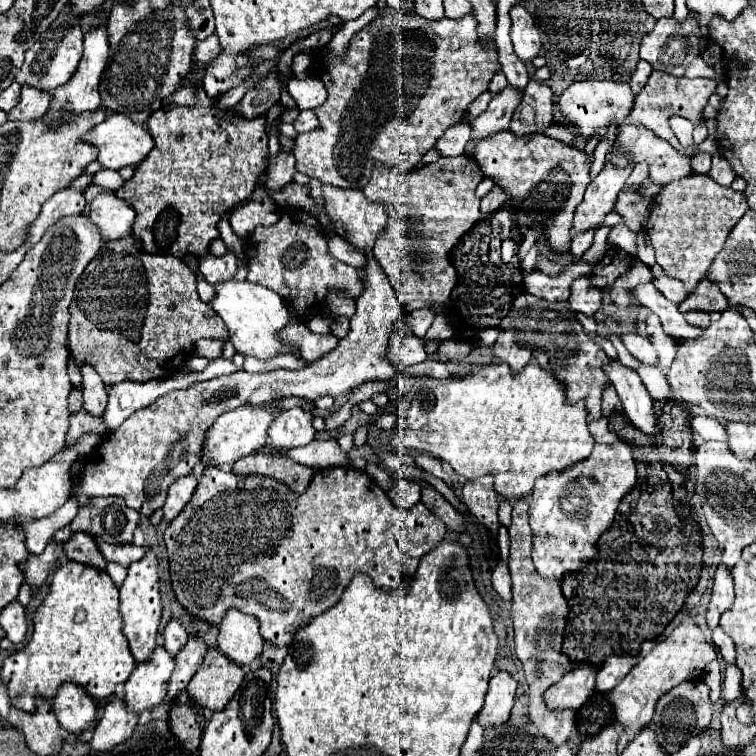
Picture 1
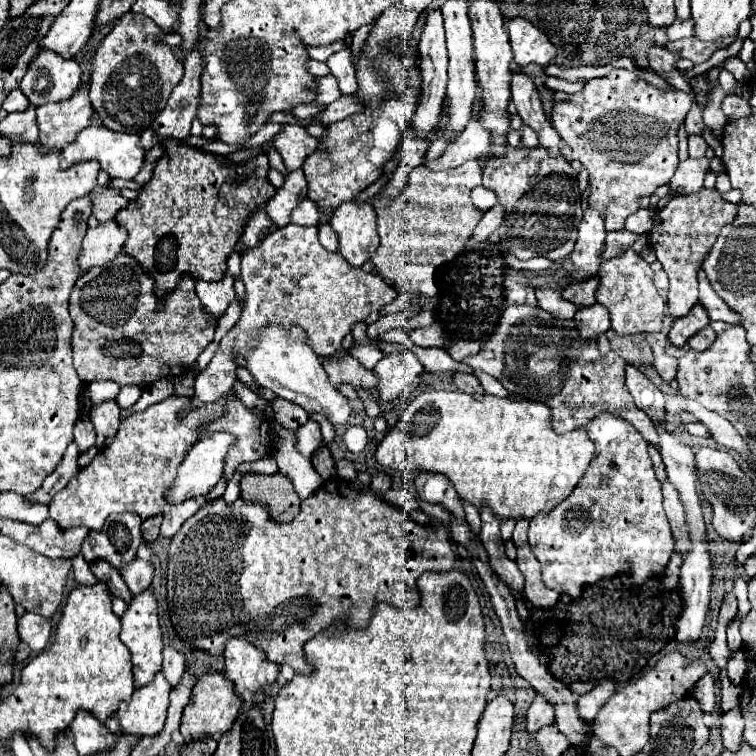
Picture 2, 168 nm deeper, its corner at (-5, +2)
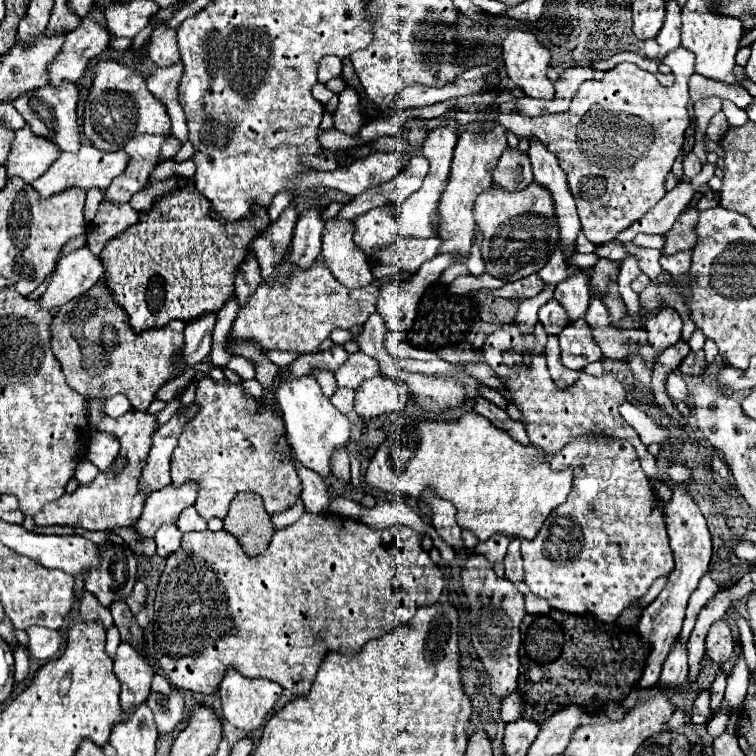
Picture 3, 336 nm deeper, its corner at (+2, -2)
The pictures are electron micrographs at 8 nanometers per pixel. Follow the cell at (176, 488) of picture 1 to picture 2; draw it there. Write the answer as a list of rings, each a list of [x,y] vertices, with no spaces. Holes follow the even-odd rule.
[[[191,498],[191,500],[185,500],[183,504],[171,506],[171,508],[165,512],[165,518],[163,518],[163,524],[161,524],[161,536],[163,536],[163,538],[173,538],[175,532],[179,532],[181,524],[183,524],[189,516],[193,516],[201,506],[203,506],[203,498],[199,498],[199,500]]]

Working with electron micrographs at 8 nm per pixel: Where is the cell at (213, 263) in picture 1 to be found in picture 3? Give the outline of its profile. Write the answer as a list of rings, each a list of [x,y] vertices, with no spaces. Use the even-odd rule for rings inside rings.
[[[202,314],[200,318],[188,322],[184,330],[184,364],[196,366],[206,360],[216,320],[218,320],[216,314]]]

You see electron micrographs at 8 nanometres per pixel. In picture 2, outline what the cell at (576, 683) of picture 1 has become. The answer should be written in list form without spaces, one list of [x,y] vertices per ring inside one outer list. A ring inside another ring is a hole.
[[[537,696],[533,700],[533,704],[529,706],[529,710],[527,710],[525,728],[527,728],[529,734],[535,734],[539,728],[553,724],[553,718],[555,718],[553,706],[543,696]]]

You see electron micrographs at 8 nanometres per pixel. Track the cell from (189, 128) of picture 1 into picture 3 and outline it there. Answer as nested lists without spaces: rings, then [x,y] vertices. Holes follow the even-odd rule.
[[[178,178],[178,186],[174,192],[168,192],[160,196],[150,210],[138,212],[138,222],[132,224],[132,228],[126,228],[122,234],[108,240],[106,248],[100,252],[100,258],[106,266],[104,280],[108,280],[108,286],[116,294],[116,302],[128,312],[132,328],[136,332],[144,328],[160,328],[168,324],[170,320],[186,320],[198,318],[206,312],[218,312],[224,302],[234,292],[234,274],[236,266],[246,258],[246,250],[250,248],[250,242],[266,230],[270,224],[268,210],[260,208],[258,204],[252,206],[252,216],[242,220],[216,220],[210,216],[212,204],[196,192],[192,178]],[[150,282],[150,304],[146,304],[146,290]]]

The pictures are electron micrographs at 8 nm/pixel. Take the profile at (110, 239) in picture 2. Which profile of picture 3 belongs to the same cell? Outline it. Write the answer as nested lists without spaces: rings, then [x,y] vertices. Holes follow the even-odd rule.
[[[78,248],[68,256],[60,258],[58,270],[50,280],[48,290],[40,298],[40,306],[48,310],[58,310],[68,300],[88,292],[96,280],[104,276],[104,264],[98,256],[90,252],[90,248]]]

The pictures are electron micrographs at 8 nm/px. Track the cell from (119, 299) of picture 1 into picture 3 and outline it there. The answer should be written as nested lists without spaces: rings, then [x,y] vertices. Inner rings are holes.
[[[100,280],[56,312],[52,322],[52,352],[62,364],[66,382],[84,398],[124,394],[134,410],[146,410],[154,400],[154,392],[184,370],[184,364],[174,364],[184,348],[184,326],[184,320],[172,320],[162,328],[136,334],[128,324],[124,308],[114,302],[106,280]]]

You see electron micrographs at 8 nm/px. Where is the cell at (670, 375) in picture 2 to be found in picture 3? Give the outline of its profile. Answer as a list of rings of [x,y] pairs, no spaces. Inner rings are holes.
[[[670,372],[670,374],[668,374],[666,392],[668,392],[674,400],[688,402],[688,384],[684,382],[684,378],[682,378],[678,372]]]

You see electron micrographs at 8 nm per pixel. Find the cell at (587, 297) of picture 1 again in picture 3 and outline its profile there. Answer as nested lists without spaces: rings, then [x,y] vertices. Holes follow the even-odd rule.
[[[578,318],[564,326],[560,338],[560,360],[572,370],[582,370],[586,364],[602,358],[600,346],[592,336],[592,328],[584,318]]]

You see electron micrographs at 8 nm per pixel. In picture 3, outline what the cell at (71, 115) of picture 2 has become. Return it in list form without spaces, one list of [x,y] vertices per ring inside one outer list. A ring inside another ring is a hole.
[[[30,126],[16,130],[16,138],[12,142],[12,152],[6,160],[8,178],[20,176],[26,182],[34,182],[42,176],[50,164],[62,154],[60,146],[44,136],[36,136]]]

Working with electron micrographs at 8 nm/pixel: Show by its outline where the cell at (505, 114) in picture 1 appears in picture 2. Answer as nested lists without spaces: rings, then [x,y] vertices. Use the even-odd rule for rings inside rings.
[[[471,120],[469,126],[465,128],[465,132],[461,134],[461,138],[457,142],[453,142],[451,146],[447,146],[445,152],[441,154],[441,158],[425,162],[423,166],[431,168],[435,172],[461,166],[463,162],[487,152],[487,148],[491,148],[489,140],[491,140],[491,134],[481,126],[481,122]]]

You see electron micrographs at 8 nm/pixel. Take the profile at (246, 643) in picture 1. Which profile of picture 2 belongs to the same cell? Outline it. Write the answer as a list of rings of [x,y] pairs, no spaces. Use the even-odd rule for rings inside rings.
[[[229,640],[225,648],[225,676],[235,684],[237,696],[243,692],[261,692],[277,682],[279,666],[263,656],[247,640]]]

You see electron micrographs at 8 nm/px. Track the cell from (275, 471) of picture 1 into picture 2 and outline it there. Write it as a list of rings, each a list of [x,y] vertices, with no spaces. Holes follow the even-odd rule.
[[[245,474],[241,480],[241,498],[263,504],[277,524],[291,522],[301,506],[291,480],[283,474]]]

